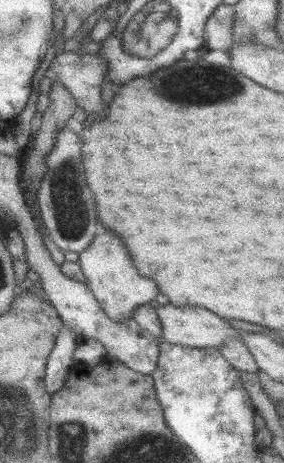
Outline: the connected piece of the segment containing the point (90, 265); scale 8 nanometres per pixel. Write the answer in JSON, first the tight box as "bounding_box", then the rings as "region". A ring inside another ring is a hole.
{"bounding_box":[77,229,160,322],"region":[[[105,229],[101,235],[97,235],[93,239],[93,243],[85,251],[79,253],[79,257],[77,262],[87,279],[86,285],[94,293],[103,311],[115,321],[122,322],[133,318],[134,309],[140,305],[149,304],[160,293],[159,287],[153,279],[143,277],[137,271],[121,237],[117,237],[115,231],[111,231],[111,229]]]}

